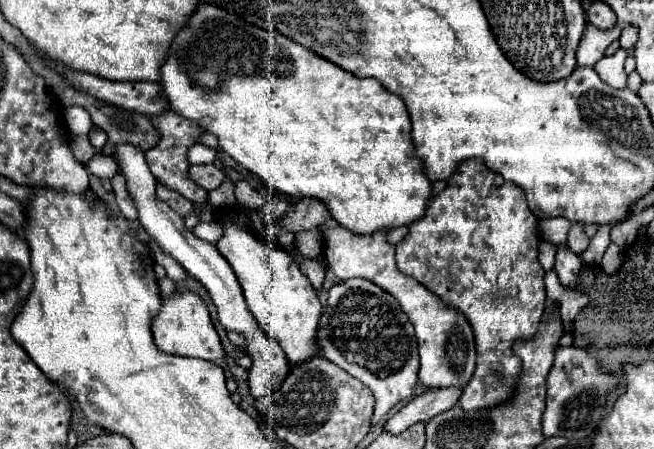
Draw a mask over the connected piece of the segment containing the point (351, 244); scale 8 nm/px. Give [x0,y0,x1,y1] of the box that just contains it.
[323,227,475,391]

